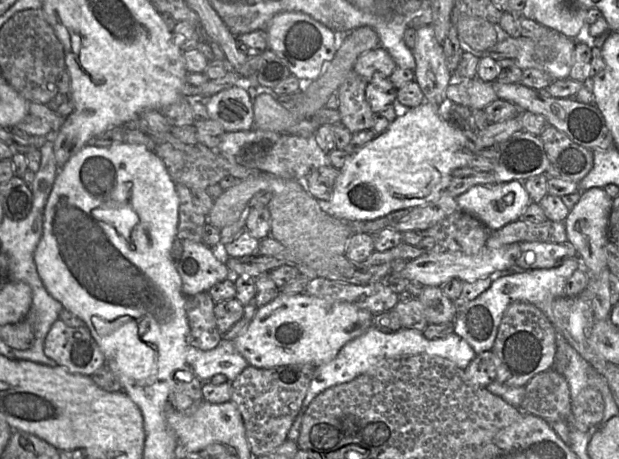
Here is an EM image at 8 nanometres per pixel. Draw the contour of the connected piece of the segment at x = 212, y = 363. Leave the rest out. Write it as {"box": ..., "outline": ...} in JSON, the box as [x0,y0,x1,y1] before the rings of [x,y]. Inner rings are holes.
{"box":[186,339,249,382],"outline":[[[222,339],[214,349],[208,351],[189,345],[186,357],[187,364],[202,382],[209,382],[217,374],[226,376],[228,382],[232,382],[249,365],[234,342],[226,339]]]}

